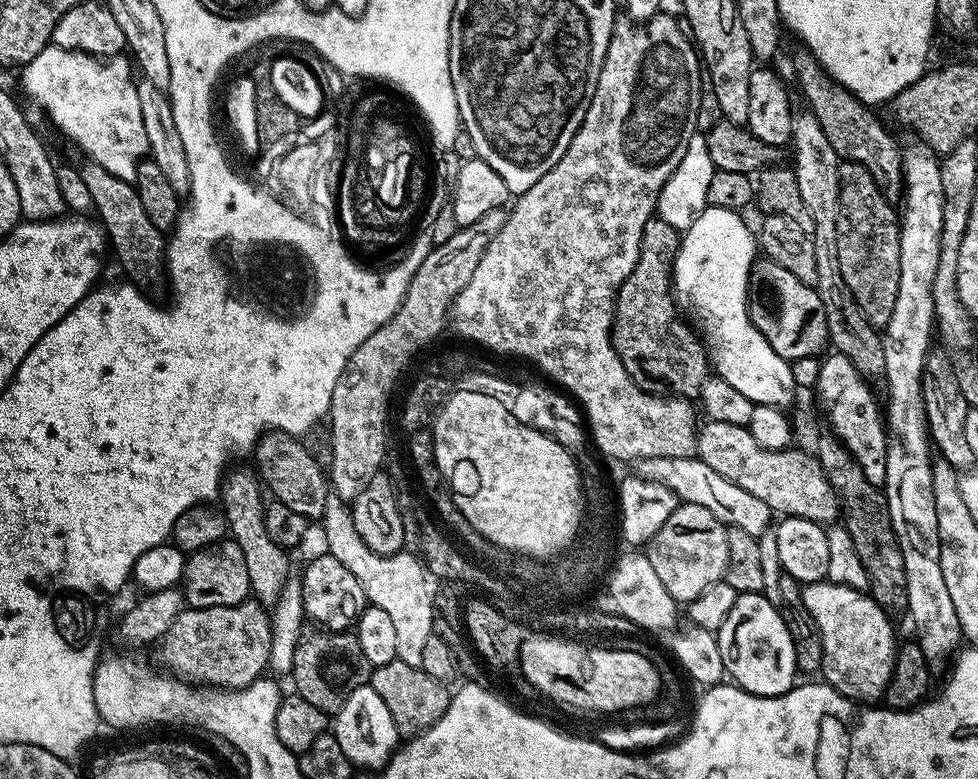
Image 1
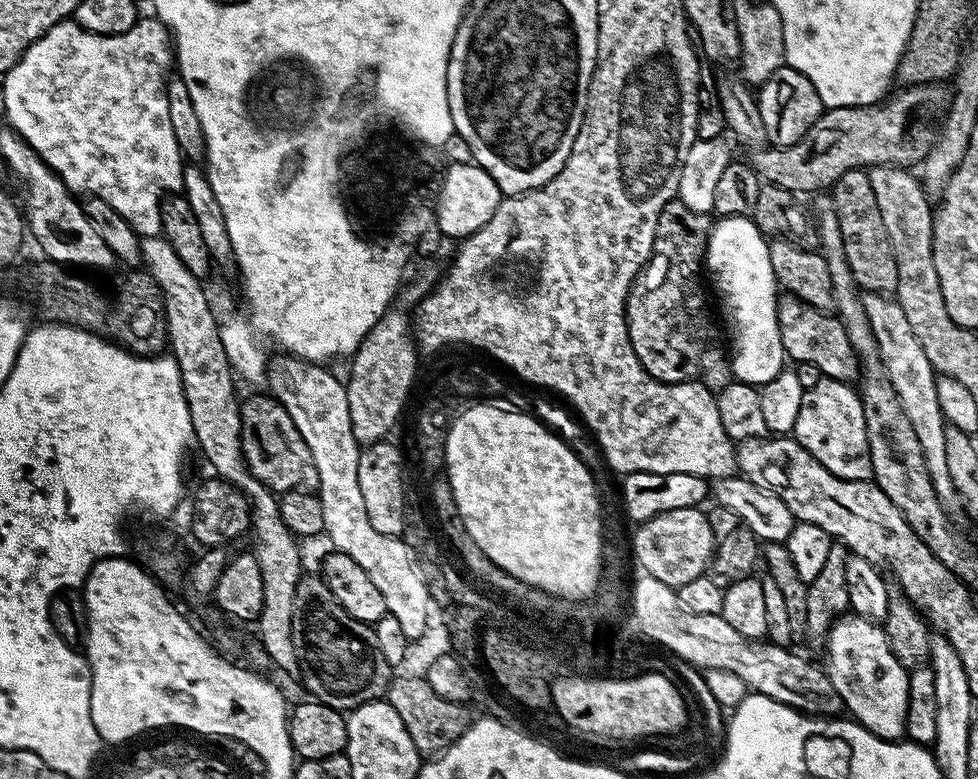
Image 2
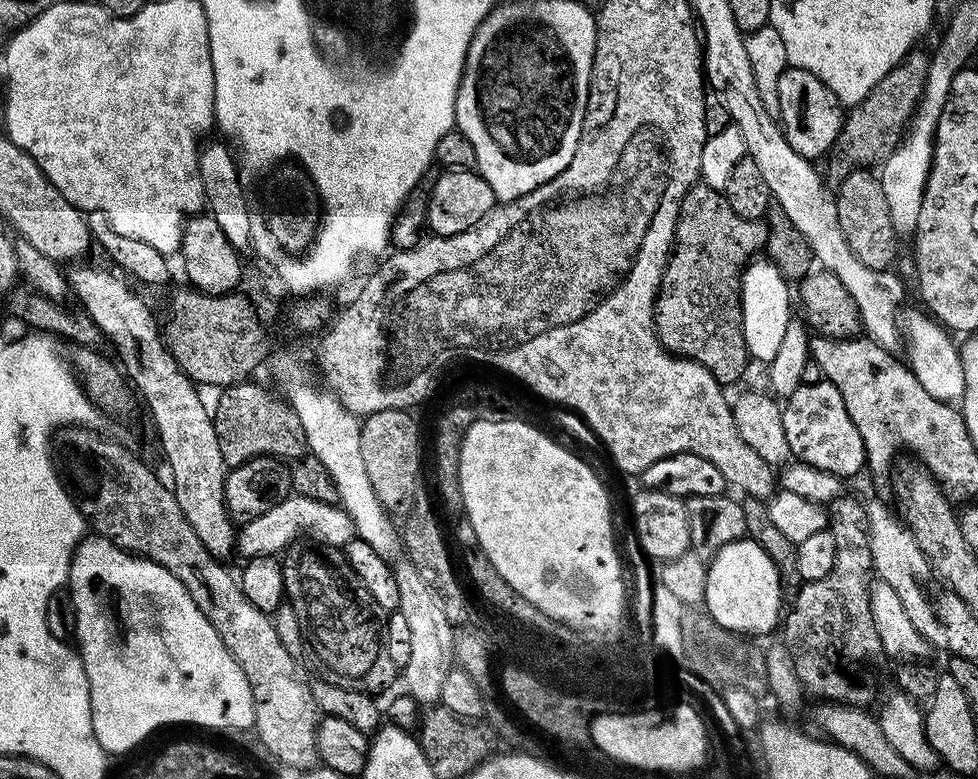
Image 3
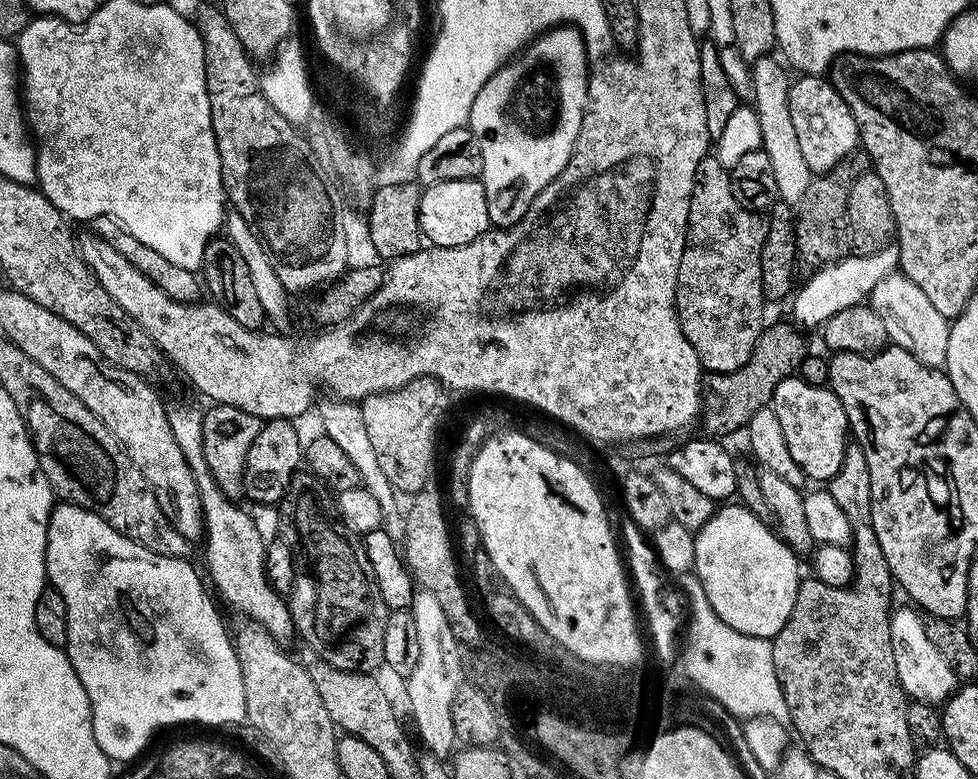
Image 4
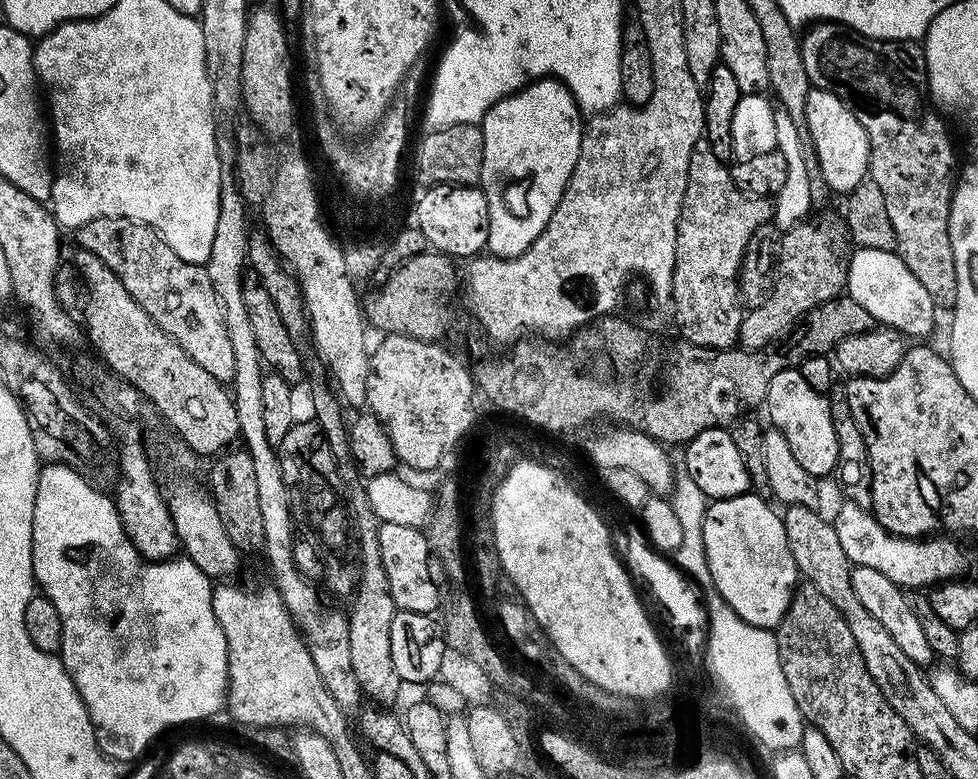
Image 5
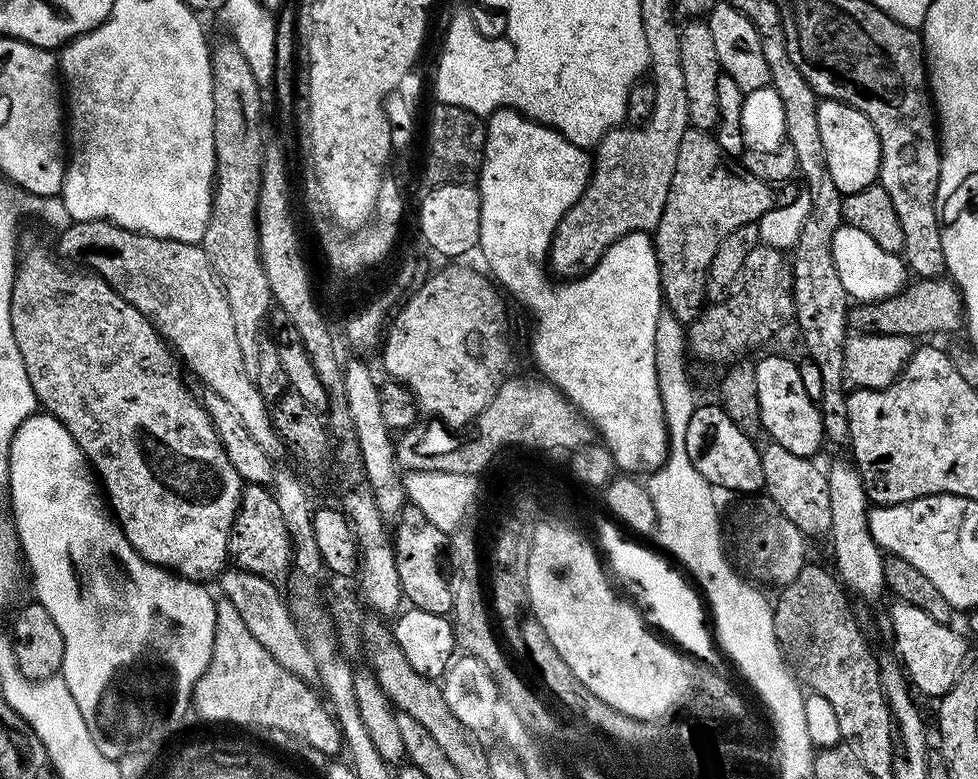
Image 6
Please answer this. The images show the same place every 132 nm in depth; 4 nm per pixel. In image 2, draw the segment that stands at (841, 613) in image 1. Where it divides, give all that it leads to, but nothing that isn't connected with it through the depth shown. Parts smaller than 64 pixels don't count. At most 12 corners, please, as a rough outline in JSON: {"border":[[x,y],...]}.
{"border":[[838,616],[826,671],[847,715],[905,735],[909,669],[883,627]]}

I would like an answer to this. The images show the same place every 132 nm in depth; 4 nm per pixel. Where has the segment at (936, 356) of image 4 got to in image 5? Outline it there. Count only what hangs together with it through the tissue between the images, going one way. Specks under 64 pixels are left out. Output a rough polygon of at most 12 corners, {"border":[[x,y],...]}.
{"border":[[856,248],[846,292],[873,321],[926,335],[938,308],[895,251]]}

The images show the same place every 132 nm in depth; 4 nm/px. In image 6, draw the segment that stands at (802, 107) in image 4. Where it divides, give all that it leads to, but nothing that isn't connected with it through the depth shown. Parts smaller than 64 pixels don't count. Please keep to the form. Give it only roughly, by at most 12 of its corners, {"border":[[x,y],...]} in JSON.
{"border":[[820,100],[818,130],[844,197],[880,179],[878,134],[854,106]]}

